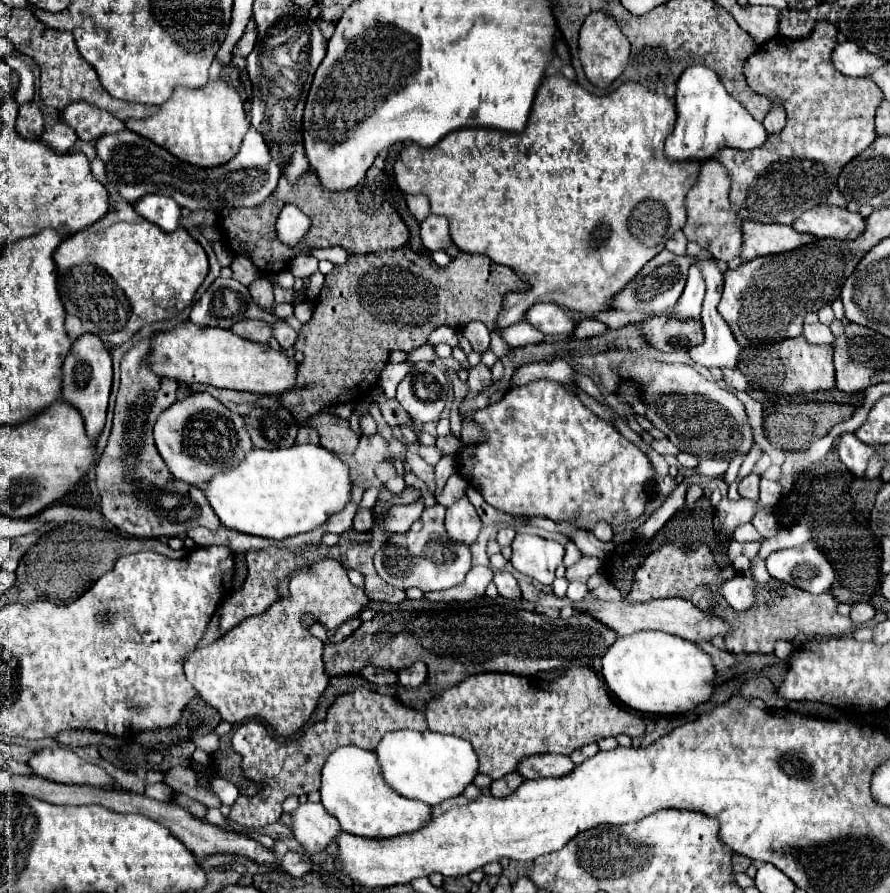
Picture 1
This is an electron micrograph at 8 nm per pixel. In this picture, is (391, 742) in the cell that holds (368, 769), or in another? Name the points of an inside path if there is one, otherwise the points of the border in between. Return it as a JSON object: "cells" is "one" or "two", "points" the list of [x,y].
{"cells":"two","points":[[374,751],[380,766],[380,773],[386,785],[392,788],[392,791],[399,793],[402,797],[421,801],[431,806]]}

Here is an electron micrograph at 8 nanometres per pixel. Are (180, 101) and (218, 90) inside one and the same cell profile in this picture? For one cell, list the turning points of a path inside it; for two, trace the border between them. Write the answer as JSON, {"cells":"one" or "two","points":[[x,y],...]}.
{"cells":"one","points":[[190,100]]}

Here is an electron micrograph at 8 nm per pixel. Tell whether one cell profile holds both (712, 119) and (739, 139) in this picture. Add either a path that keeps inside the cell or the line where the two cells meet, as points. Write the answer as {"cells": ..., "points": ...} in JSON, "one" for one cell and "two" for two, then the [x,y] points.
{"cells":"one","points":[[726,129]]}

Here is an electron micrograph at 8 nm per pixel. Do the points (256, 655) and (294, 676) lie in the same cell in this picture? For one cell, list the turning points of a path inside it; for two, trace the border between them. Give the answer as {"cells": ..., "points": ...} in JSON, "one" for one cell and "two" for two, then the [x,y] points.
{"cells":"one","points":[[277,668]]}

